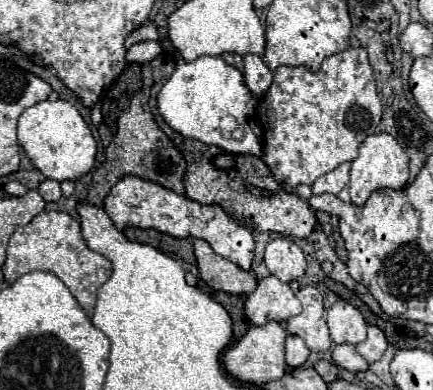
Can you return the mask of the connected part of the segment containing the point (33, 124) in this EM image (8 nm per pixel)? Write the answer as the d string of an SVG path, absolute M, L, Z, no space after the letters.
M63 99L55 101L41 101L29 109L25 109L19 117L17 123L17 137L19 143L23 145L27 157L31 163L47 177L55 181L75 181L81 175L85 175L93 163L95 163L95 153L97 153L97 143L79 115L79 111Z

